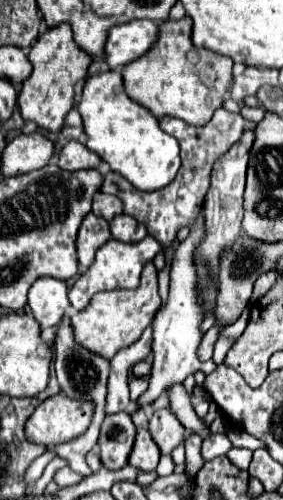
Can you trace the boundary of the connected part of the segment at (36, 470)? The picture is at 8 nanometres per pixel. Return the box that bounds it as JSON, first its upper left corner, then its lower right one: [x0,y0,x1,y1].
[25,450,56,483]

